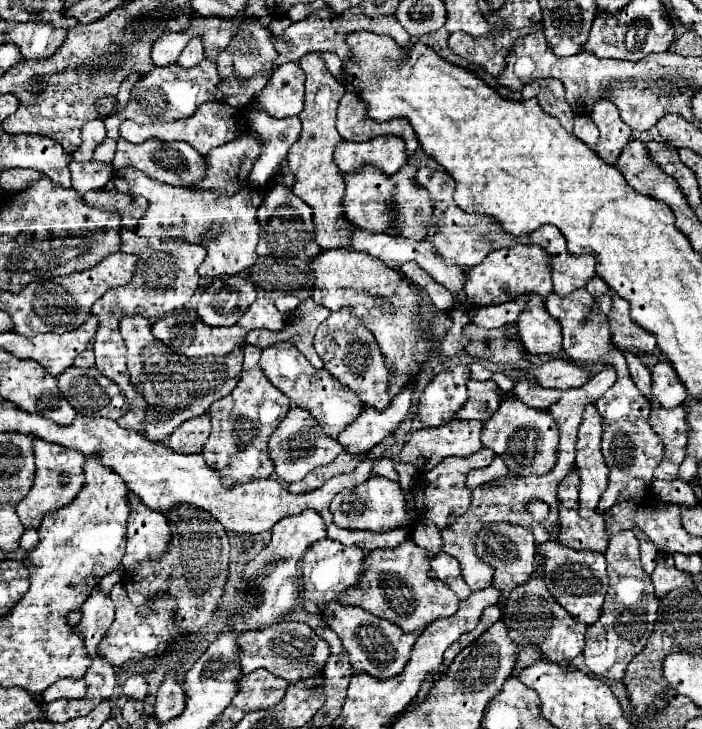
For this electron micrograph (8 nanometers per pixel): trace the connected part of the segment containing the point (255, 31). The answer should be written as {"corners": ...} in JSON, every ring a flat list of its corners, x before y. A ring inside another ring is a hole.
{"corners":[[247,18,233,36,229,48,233,52,235,74,239,76,239,80,245,80,255,72,267,76,273,72,273,60,277,52,271,44,269,28,261,26,259,20]]}

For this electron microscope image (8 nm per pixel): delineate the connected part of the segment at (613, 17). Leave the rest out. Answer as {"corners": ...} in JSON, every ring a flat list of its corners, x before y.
{"corners":[[599,12,597,18,593,20,593,26,591,26,591,34,589,34,589,40,585,44,583,50,587,52,593,52,595,56,599,58,619,58,619,60,641,60,645,58,647,54,651,52,665,52,669,50,671,42,673,42,673,36,675,30,669,28,667,34,659,36,653,32,649,20,633,20,633,22,627,22,627,24,621,24,617,20,617,14,605,14,605,12]]}

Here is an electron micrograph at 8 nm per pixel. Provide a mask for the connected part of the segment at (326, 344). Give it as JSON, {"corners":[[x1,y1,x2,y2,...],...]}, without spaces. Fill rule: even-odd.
{"corners":[[341,308,331,312,331,316,317,328,315,332,315,352,321,356,327,372,337,378,341,384,351,388,363,406,371,406,377,410,387,408,391,402,387,388,389,388,389,372,385,358,367,328,361,326,359,318,351,314,349,308]]}

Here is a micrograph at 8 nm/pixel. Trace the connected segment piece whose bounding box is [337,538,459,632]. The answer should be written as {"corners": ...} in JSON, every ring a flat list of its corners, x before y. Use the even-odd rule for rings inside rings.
{"corners":[[407,538,397,548,379,548,367,552,367,560,363,560,363,580,359,580,359,588,349,588,347,592,343,592,343,596,339,596,337,602,343,606,359,606,379,618,391,620,405,632,423,630,437,618,453,616,459,608,459,598,443,582,431,580,427,572,429,556,411,538]]}

